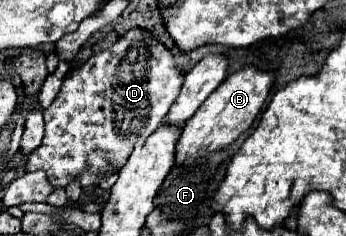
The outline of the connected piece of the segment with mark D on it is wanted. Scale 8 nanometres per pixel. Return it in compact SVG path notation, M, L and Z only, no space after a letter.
M132 28L108 50L94 54L80 68L74 68L62 84L54 102L44 110L46 132L42 144L28 156L26 170L44 170L54 188L66 186L74 176L82 178L82 188L90 192L98 184L98 176L120 168L130 156L134 144L144 142L168 114L184 82L184 74L176 64L176 56L158 38L144 28Z

